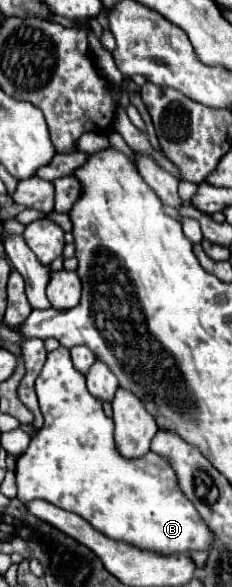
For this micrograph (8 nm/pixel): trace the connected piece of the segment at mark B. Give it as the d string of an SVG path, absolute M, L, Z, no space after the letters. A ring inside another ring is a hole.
M58 347L56 351L48 353L46 365L36 379L36 393L38 393L38 401L40 401L40 411L44 415L44 427L32 437L26 453L22 453L18 457L18 463L16 463L16 485L18 485L18 499L20 501L44 499L44 501L50 501L52 505L60 505L60 509L66 509L66 511L72 511L72 513L84 517L94 529L102 531L110 539L126 541L138 549L152 549L154 553L162 553L162 555L210 551L210 545L214 541L214 533L210 533L210 527L202 521L200 513L194 509L194 503L182 493L182 489L178 489L178 477L174 477L174 469L170 469L170 465L166 465L166 457L158 457L158 453L154 453L154 451L150 451L150 453L146 453L146 457L138 457L138 459L126 459L126 457L118 455L118 447L114 441L114 421L104 415L102 401L98 401L98 397L90 397L90 391L86 389L86 381L84 381L82 373L78 373L78 369L74 369L74 363L70 361L70 351L66 347Z

